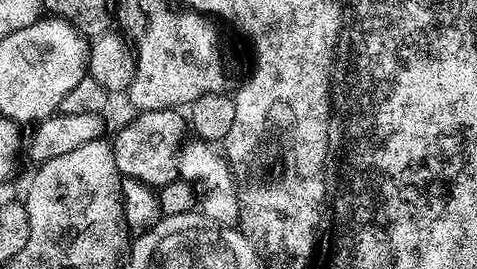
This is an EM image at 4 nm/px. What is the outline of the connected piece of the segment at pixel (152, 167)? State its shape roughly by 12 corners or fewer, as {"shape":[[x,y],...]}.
{"shape":[[141,110],[111,139],[124,178],[180,178],[186,118]]}

